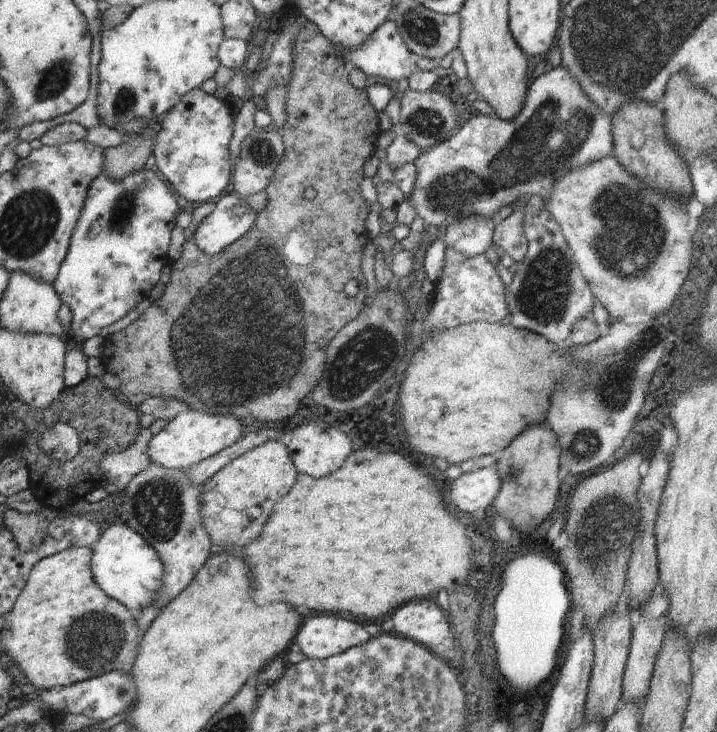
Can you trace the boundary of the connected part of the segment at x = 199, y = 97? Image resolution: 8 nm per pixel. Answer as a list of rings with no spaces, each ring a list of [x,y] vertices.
[[[200,88],[192,89],[161,117],[161,128],[154,136],[151,166],[190,202],[202,204],[230,191],[233,159],[228,144],[235,116],[226,103]]]

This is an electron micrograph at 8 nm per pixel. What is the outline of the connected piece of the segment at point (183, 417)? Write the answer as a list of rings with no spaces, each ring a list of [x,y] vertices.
[[[189,409],[175,416],[162,432],[153,435],[149,440],[149,457],[152,463],[167,469],[184,469],[193,467],[232,446],[243,434],[247,423],[233,414],[205,413]]]

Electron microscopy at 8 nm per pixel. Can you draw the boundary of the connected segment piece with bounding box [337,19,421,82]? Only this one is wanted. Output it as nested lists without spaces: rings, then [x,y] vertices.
[[[391,19],[384,21],[359,49],[346,51],[338,48],[337,51],[344,62],[357,66],[367,76],[380,76],[380,78],[394,80],[394,82],[402,80],[402,78],[409,78],[412,73],[421,69],[418,67],[418,55],[415,55],[404,44],[396,23]]]

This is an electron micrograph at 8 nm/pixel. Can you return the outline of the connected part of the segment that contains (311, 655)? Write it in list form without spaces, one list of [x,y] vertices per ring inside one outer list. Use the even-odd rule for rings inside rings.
[[[320,613],[301,624],[293,648],[300,650],[306,659],[327,659],[371,638],[357,622]]]

